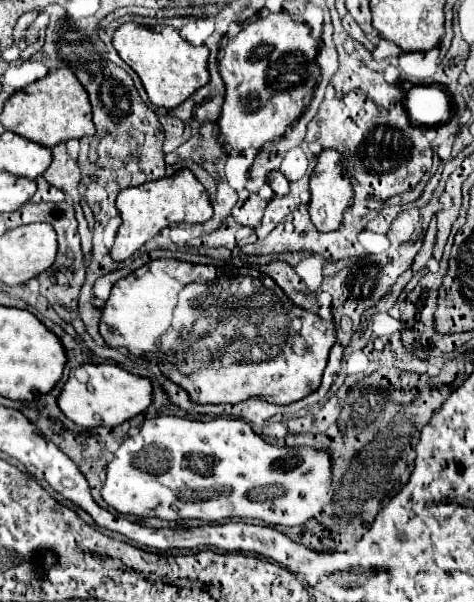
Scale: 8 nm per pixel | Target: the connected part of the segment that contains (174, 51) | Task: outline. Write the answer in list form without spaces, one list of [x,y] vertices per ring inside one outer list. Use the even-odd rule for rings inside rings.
[[[123,23],[113,35],[113,47],[119,57],[139,75],[149,101],[161,109],[181,105],[195,89],[209,83],[207,57],[209,49],[187,43],[173,27],[145,27],[139,23]]]

